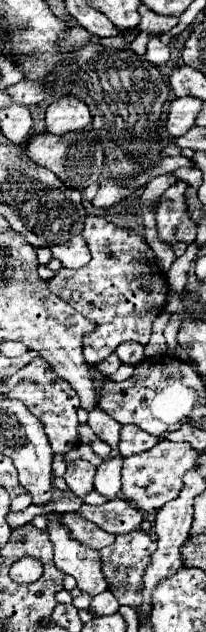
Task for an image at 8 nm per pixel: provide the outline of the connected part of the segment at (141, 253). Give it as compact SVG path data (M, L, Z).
M88 215L82 237L92 253L90 263L80 269L62 267L54 273L48 285L64 285L58 291L62 299L74 289L82 293L82 301L74 303L74 309L96 325L96 329L84 337L84 359L88 365L98 365L124 341L138 341L142 345L148 343L152 321L164 311L168 285L154 251L136 231L120 229L104 217Z

